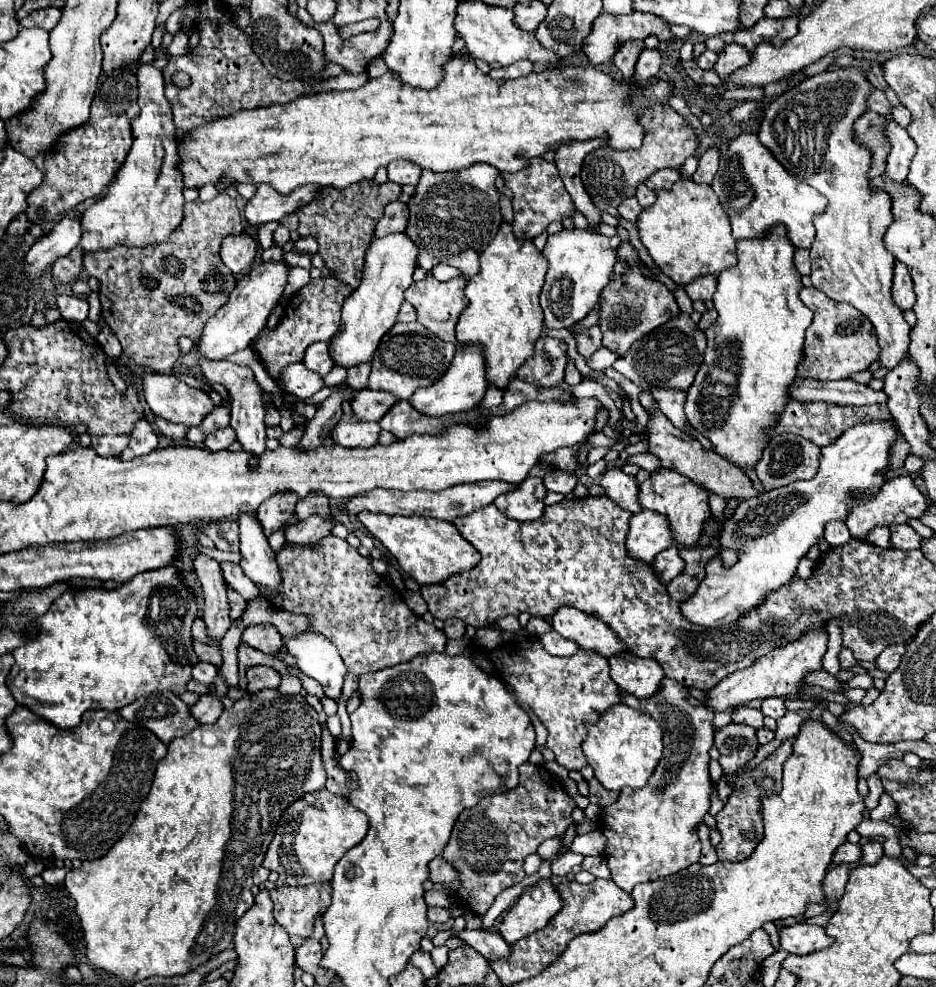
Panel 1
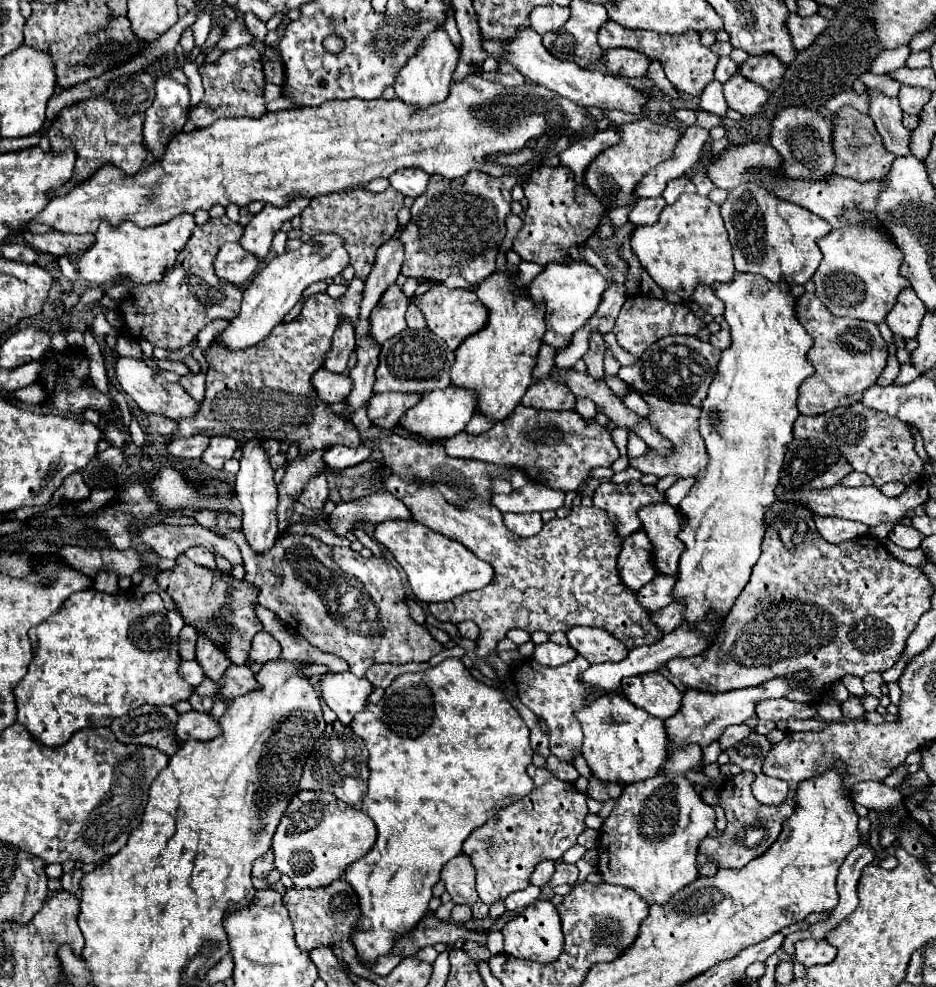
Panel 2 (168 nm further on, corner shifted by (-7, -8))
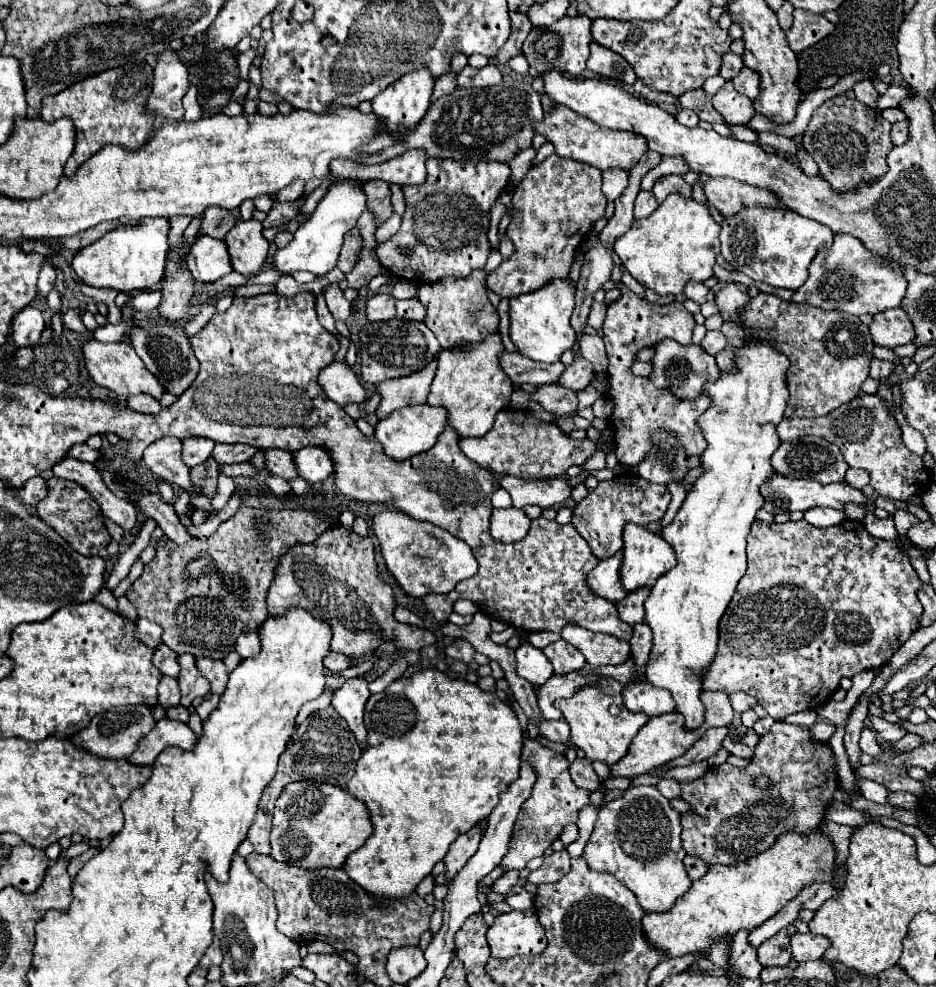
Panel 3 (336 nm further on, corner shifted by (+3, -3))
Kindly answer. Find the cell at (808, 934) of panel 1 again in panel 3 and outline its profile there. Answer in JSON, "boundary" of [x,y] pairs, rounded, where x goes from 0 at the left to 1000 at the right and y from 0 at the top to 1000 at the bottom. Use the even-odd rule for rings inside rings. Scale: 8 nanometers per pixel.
{"boundary":[[[850,944],[844,950],[844,956],[846,956],[846,969],[850,975],[876,973],[880,969],[880,965],[887,960],[887,954],[880,948],[855,946],[855,944]]]}

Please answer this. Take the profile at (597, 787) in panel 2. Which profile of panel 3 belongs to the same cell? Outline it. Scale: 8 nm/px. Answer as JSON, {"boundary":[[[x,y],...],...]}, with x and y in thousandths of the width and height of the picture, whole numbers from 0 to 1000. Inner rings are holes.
{"boundary":[[[615,768],[609,776],[609,784],[611,784],[611,790],[615,792],[618,798],[624,798],[624,800],[630,800],[630,802],[641,798],[641,788],[635,782],[632,774],[626,772],[626,768],[622,768],[622,770]]]}

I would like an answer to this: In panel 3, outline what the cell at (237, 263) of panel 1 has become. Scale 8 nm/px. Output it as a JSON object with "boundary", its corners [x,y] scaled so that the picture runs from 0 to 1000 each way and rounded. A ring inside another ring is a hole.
{"boundary":[[[212,239],[201,259],[201,274],[209,286],[229,286],[248,276],[244,251],[239,243],[229,243],[224,239]]]}

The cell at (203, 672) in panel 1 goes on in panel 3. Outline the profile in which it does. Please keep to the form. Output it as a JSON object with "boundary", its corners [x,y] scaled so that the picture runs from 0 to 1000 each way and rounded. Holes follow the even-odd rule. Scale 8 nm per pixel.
{"boundary":[[[171,652],[169,657],[165,657],[165,667],[162,667],[165,675],[175,683],[175,685],[182,685],[182,687],[188,687],[192,677],[190,677],[190,665],[177,655],[177,652]]]}

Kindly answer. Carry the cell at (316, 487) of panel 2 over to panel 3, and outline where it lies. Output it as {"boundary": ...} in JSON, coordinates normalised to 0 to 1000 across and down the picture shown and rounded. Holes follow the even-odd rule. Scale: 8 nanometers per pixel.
{"boundary":[[[286,454],[286,456],[282,456],[282,464],[284,464],[284,472],[282,474],[288,476],[288,480],[295,480],[295,482],[299,482],[303,486],[318,484],[310,458]]]}

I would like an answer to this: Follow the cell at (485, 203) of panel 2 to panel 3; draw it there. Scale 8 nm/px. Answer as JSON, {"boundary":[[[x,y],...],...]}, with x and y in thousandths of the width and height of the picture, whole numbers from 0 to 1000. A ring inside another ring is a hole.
{"boundary":[[[459,160],[455,168],[457,180],[451,186],[451,201],[444,201],[440,207],[436,205],[427,235],[415,245],[404,247],[402,257],[412,274],[440,288],[462,288],[476,280],[498,282],[521,263],[524,247],[519,235],[524,229],[524,211],[543,186],[545,170],[536,164],[502,166],[481,160]],[[425,249],[438,249],[442,257],[434,261],[425,255]]]}

